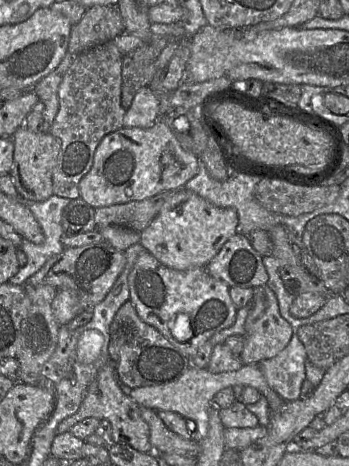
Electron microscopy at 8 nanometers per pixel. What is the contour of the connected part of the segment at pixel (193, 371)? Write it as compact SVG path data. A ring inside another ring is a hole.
M258 364L243 365L240 369L231 372L222 372L214 374L207 368L196 368L191 366L178 379L152 386L134 388L129 396L140 407L150 408L154 411L171 411L182 415L191 425L192 439L201 442L209 431L209 409L214 404L215 395L222 389L234 387L237 385L250 386L257 389L263 396L269 400L270 411L273 409L280 411L281 405L285 404L285 399L281 398L272 390Z

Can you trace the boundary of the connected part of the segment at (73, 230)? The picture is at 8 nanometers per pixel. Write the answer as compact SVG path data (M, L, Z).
M81 197L70 201L62 213L62 228L66 236L74 236L97 229L95 208Z

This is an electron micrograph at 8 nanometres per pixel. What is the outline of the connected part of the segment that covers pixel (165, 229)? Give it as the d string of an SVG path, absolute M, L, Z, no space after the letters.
M181 188L172 191L158 216L141 231L140 243L160 263L171 269L206 268L223 245L237 233L238 224L235 209L217 207L196 193Z

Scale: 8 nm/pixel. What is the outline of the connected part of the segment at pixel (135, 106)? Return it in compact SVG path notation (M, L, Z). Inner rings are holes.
M147 86L135 95L130 108L123 119L126 128L150 128L159 119L159 100L153 90Z

